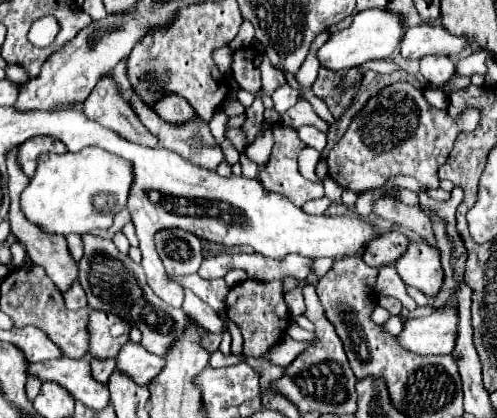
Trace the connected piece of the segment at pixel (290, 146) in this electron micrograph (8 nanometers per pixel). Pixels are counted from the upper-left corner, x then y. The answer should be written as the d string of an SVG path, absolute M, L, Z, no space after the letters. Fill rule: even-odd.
M275 125L273 135L275 135L275 147L273 147L273 153L271 153L271 159L269 159L267 167L261 171L263 187L267 187L267 191L287 195L287 199L291 199L299 207L309 199L323 197L323 183L321 181L309 181L299 173L297 157L299 157L299 151L305 147L305 143L299 139L297 131L291 129L291 127L285 127L285 125Z

